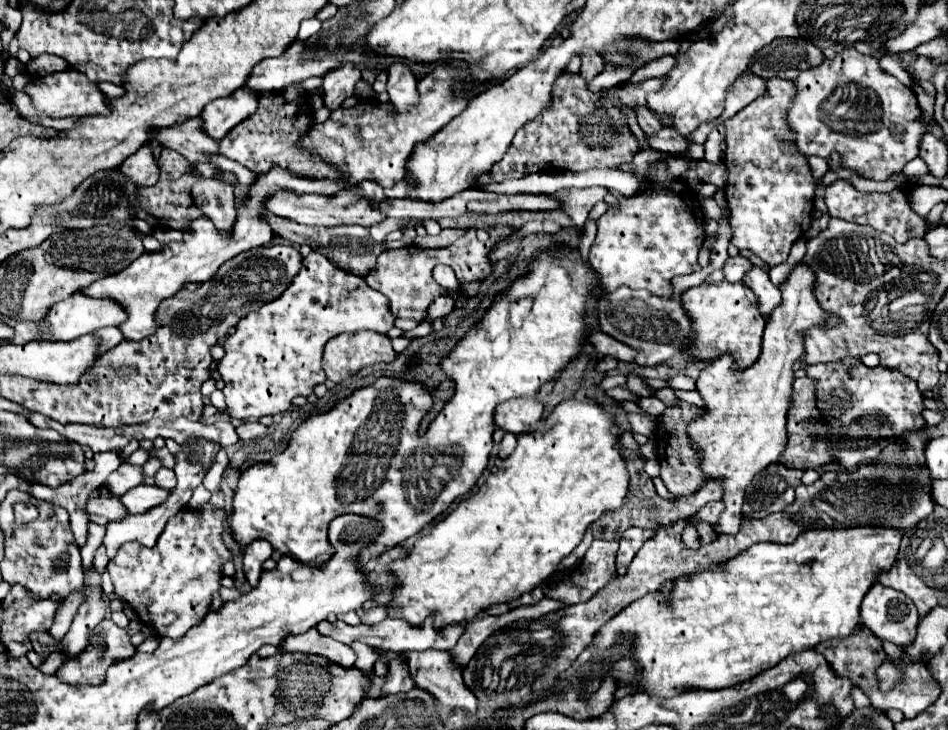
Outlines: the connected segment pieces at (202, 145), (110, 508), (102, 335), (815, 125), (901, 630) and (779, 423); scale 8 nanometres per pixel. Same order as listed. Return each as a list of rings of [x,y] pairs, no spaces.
[[[195,117],[181,125],[161,129],[161,133],[155,133],[155,137],[169,149],[181,153],[187,161],[207,163],[213,155],[219,155],[219,141],[209,137],[201,125],[201,117]]]
[[[89,497],[85,503],[85,513],[87,515],[105,515],[109,521],[127,517],[127,509],[121,505],[119,499],[113,497]]]
[[[103,327],[103,329],[97,329],[93,333],[93,337],[97,337],[101,341],[99,343],[99,353],[97,353],[97,357],[101,357],[107,349],[115,347],[121,341],[121,331],[117,327]]]
[[[845,49],[833,59],[825,59],[817,69],[801,71],[795,79],[795,87],[797,95],[787,109],[787,125],[795,133],[793,145],[797,153],[829,159],[835,151],[841,155],[841,169],[851,169],[873,181],[887,181],[919,155],[921,137],[927,133],[927,125],[921,121],[923,111],[917,97],[909,87],[885,73],[875,57],[863,55],[855,49]]]
[[[881,583],[867,591],[861,603],[861,621],[875,637],[899,647],[913,645],[917,635],[917,609],[913,601]]]
[[[799,263],[789,279],[781,285],[783,289],[783,301],[781,305],[773,311],[773,315],[767,321],[765,335],[763,335],[763,351],[753,365],[753,369],[745,369],[745,373],[733,373],[729,369],[729,357],[719,357],[719,361],[713,361],[713,365],[707,365],[707,369],[701,371],[695,389],[699,391],[703,403],[705,403],[705,415],[691,421],[687,425],[687,437],[691,439],[693,449],[697,451],[697,457],[701,461],[701,469],[705,479],[719,479],[723,483],[723,513],[719,521],[713,525],[715,533],[737,533],[741,525],[741,505],[745,497],[745,489],[753,481],[753,477],[765,469],[769,463],[779,461],[781,453],[785,451],[787,445],[787,409],[791,403],[791,385],[793,385],[793,363],[801,357],[803,353],[803,337],[801,331],[807,331],[811,325],[827,319],[831,325],[837,323],[837,317],[829,317],[821,307],[817,307],[817,299],[813,297],[813,271],[809,265]]]

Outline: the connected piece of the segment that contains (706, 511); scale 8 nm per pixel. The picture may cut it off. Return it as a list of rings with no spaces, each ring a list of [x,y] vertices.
[[[711,501],[711,503],[707,503],[707,505],[693,517],[693,521],[697,521],[697,519],[705,519],[705,521],[709,521],[709,523],[713,525],[713,523],[717,521],[721,509],[723,509],[721,501]]]

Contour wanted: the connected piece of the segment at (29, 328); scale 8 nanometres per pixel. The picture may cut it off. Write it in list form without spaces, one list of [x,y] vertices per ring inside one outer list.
[[[15,323],[15,335],[9,339],[13,343],[27,343],[37,337],[37,323]]]

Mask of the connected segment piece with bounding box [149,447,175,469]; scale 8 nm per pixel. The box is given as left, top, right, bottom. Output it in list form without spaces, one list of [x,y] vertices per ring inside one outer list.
[[[161,447],[161,449],[149,449],[149,455],[151,457],[157,457],[159,461],[161,461],[161,465],[163,467],[167,467],[167,469],[171,469],[173,465],[175,465],[175,459],[173,459],[173,455],[167,451],[167,447]]]

